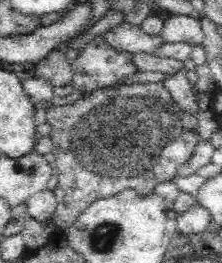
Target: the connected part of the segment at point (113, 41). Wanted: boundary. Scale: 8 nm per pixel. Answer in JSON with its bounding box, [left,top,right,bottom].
[104,21,163,54]

